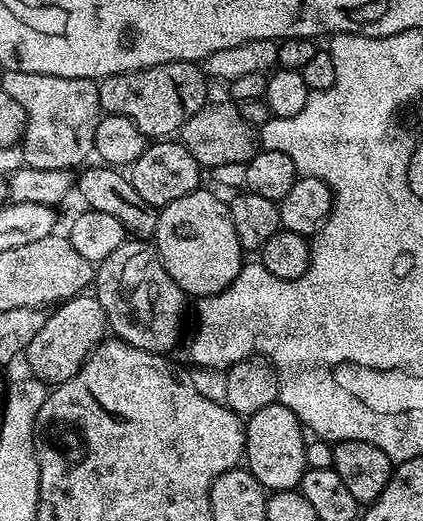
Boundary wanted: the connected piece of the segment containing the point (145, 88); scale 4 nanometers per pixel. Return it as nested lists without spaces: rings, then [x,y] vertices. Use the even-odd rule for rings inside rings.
[[[166,62],[147,70],[130,70],[114,74],[99,82],[99,99],[103,114],[133,120],[149,140],[167,140],[178,135],[198,110],[208,105],[209,79],[193,62]]]

